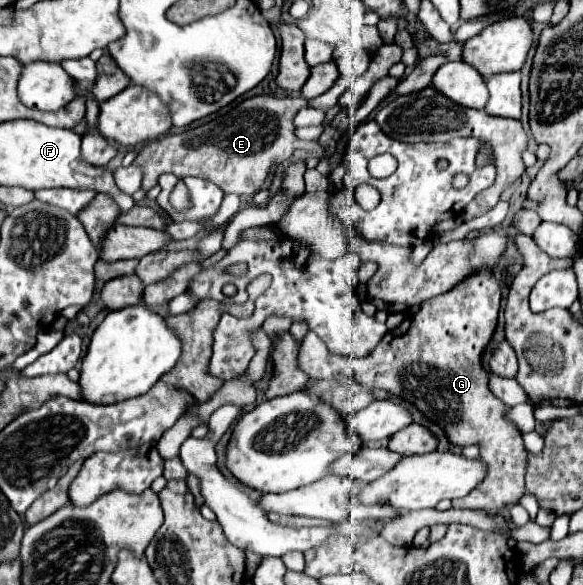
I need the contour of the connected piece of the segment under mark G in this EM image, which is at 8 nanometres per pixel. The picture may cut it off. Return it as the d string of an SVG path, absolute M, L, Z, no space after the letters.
M479 271L459 283L455 289L451 289L445 295L433 297L421 305L421 309L413 315L409 315L397 329L387 331L381 343L365 357L343 357L343 355L331 355L331 351L325 347L323 339L317 337L317 333L307 331L301 353L299 353L299 365L311 379L357 379L365 387L371 389L387 389L393 395L405 397L411 401L419 411L423 411L429 419L437 421L451 443L455 445L481 445L481 459L489 465L489 475L477 489L473 489L465 499L453 499L453 507L457 509L487 509L489 513L499 513L511 503L517 503L519 497L525 493L523 477L525 477L525 461L527 461L527 449L523 447L521 433L515 425L507 423L503 419L505 405L489 391L487 387L487 371L481 369L481 353L491 339L491 333L497 325L497 313L499 313L499 301L501 301L501 287L497 279L487 273Z

